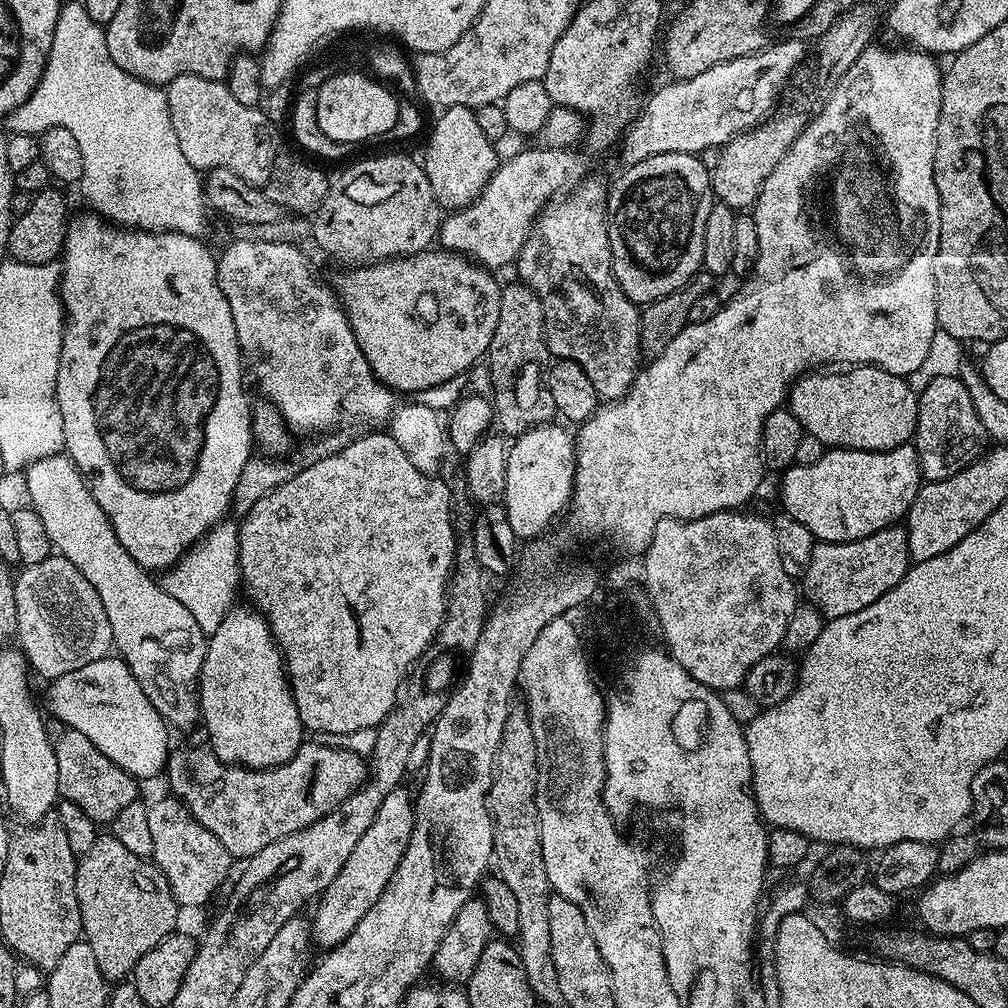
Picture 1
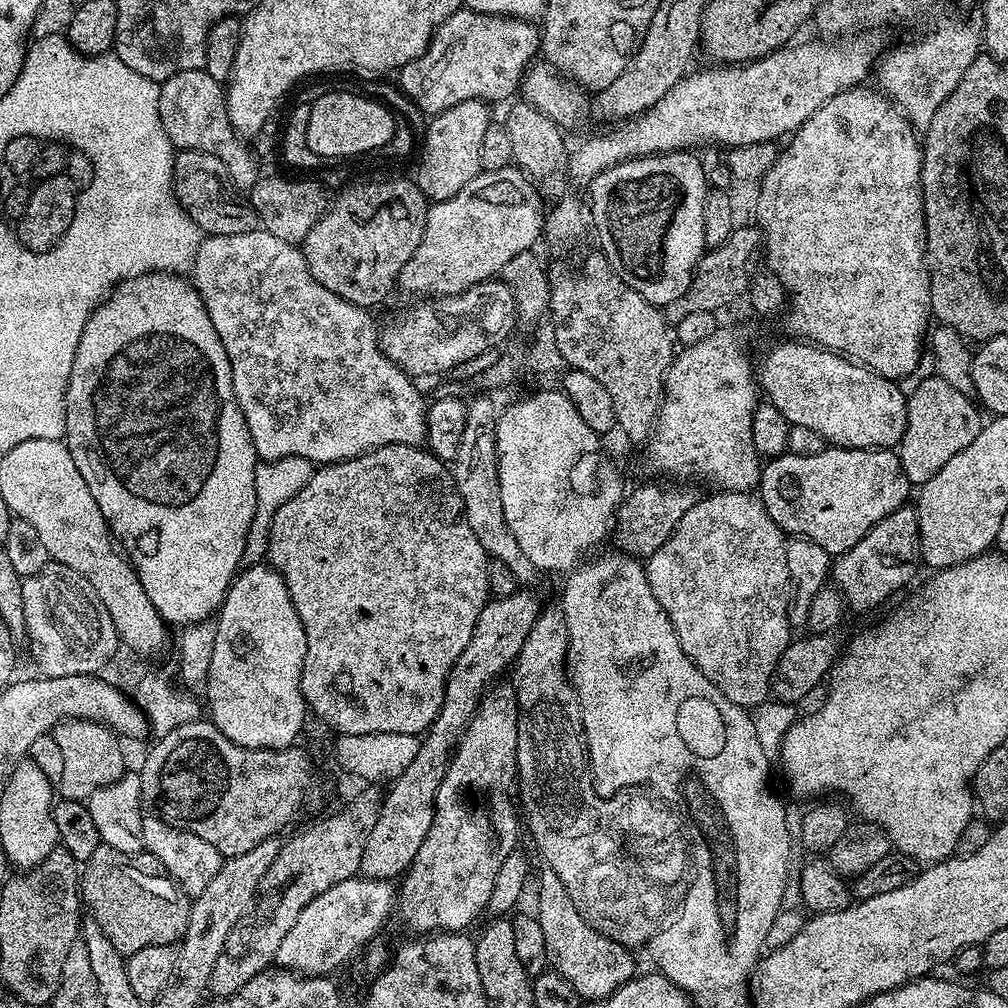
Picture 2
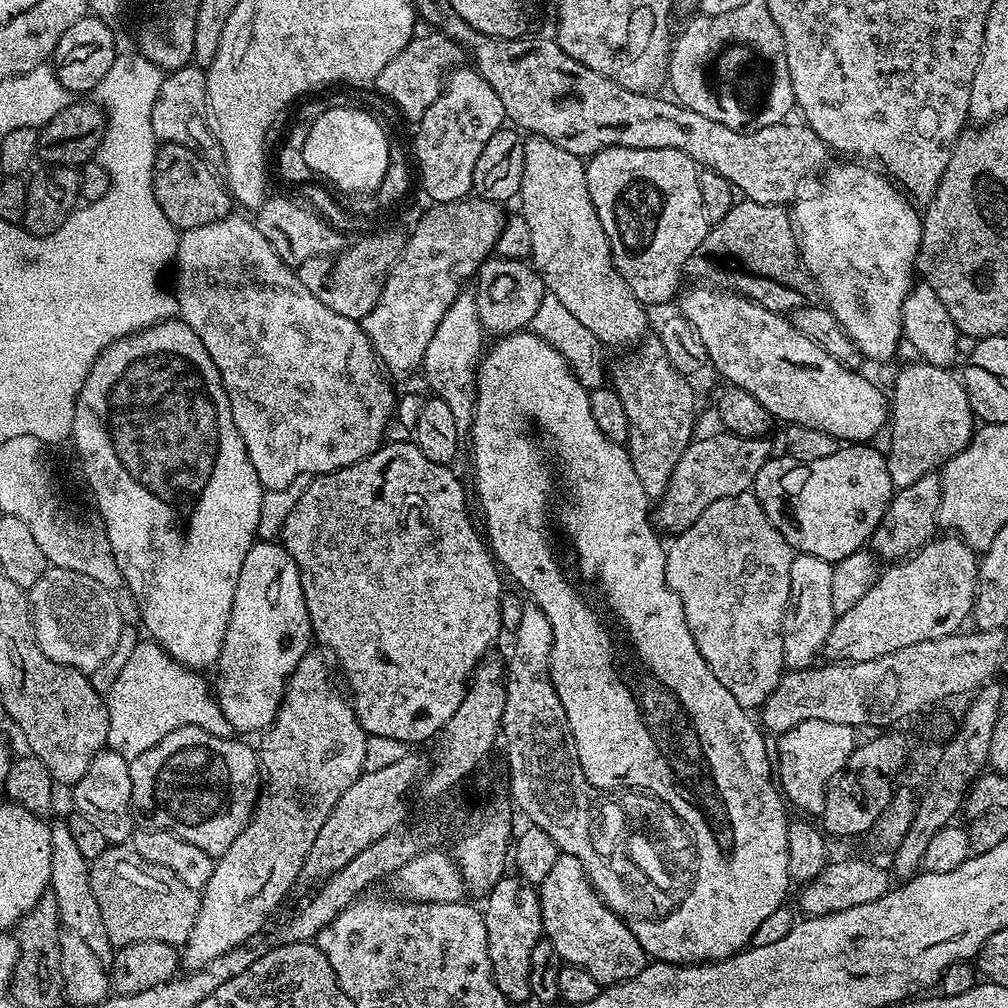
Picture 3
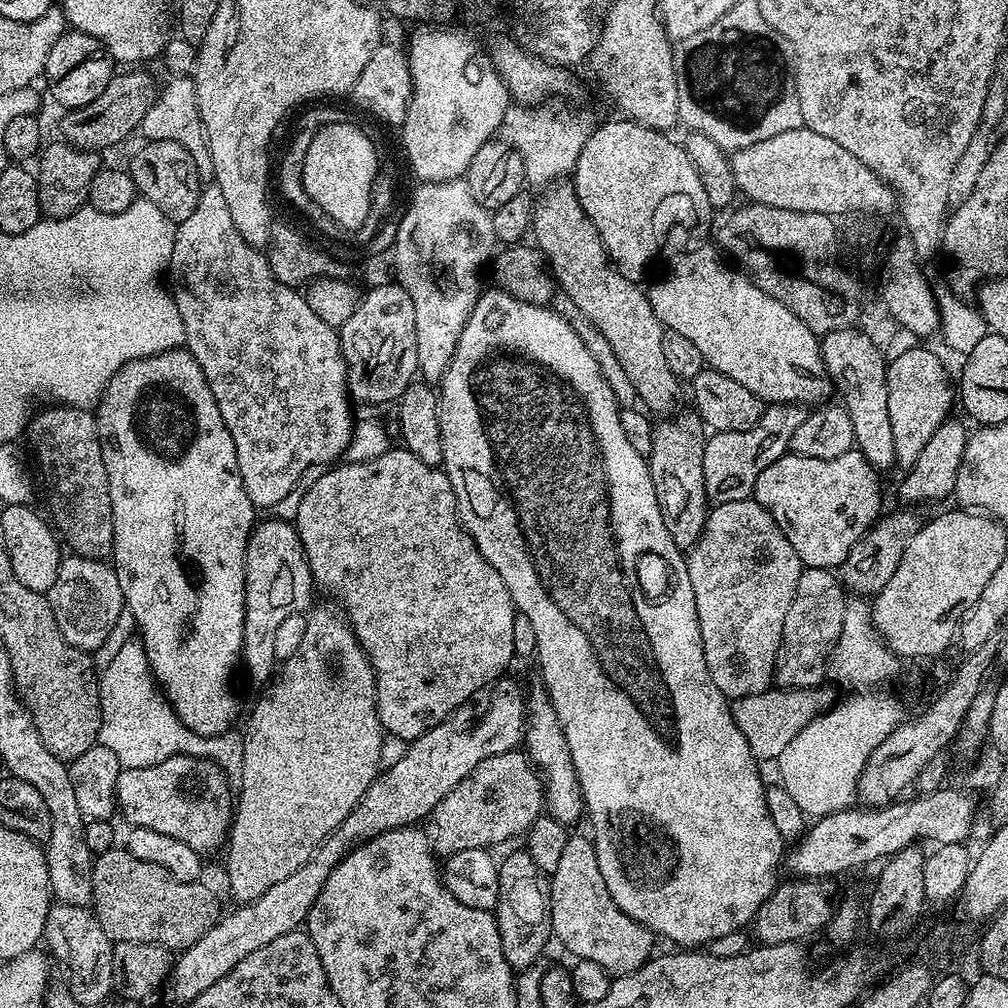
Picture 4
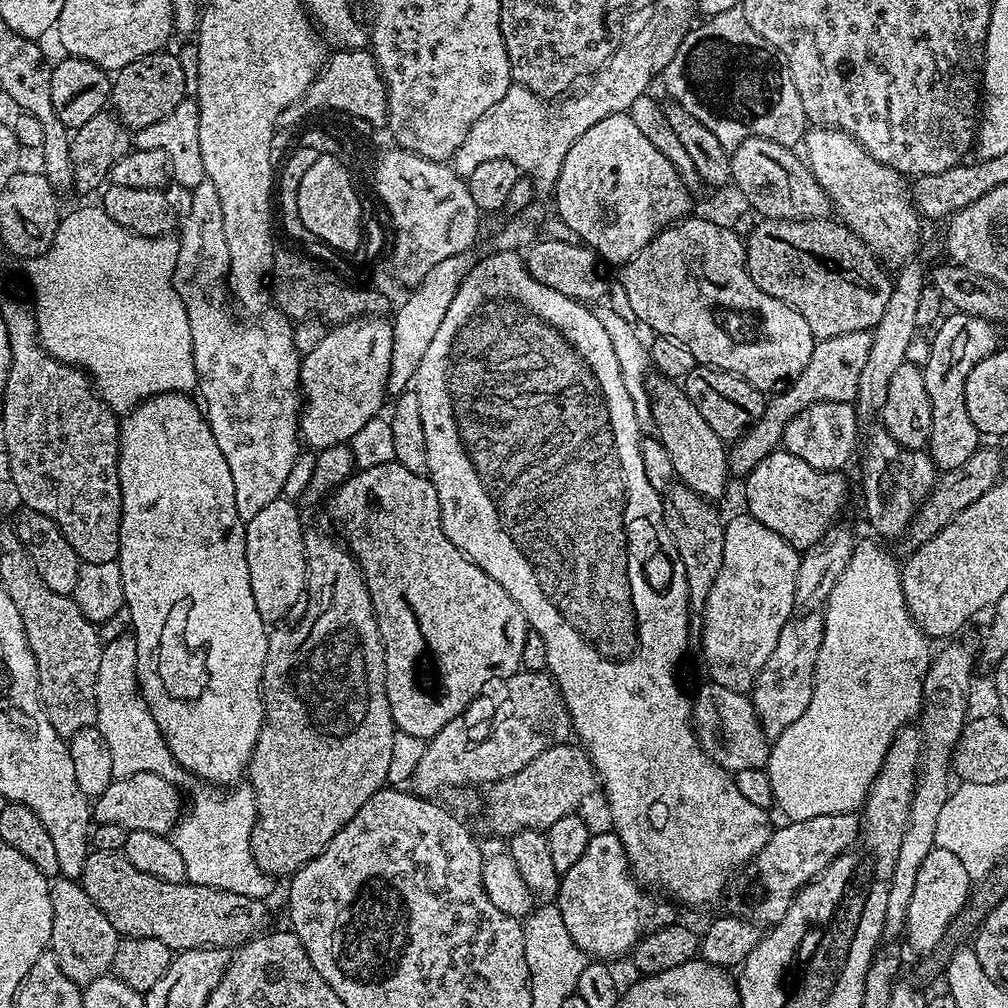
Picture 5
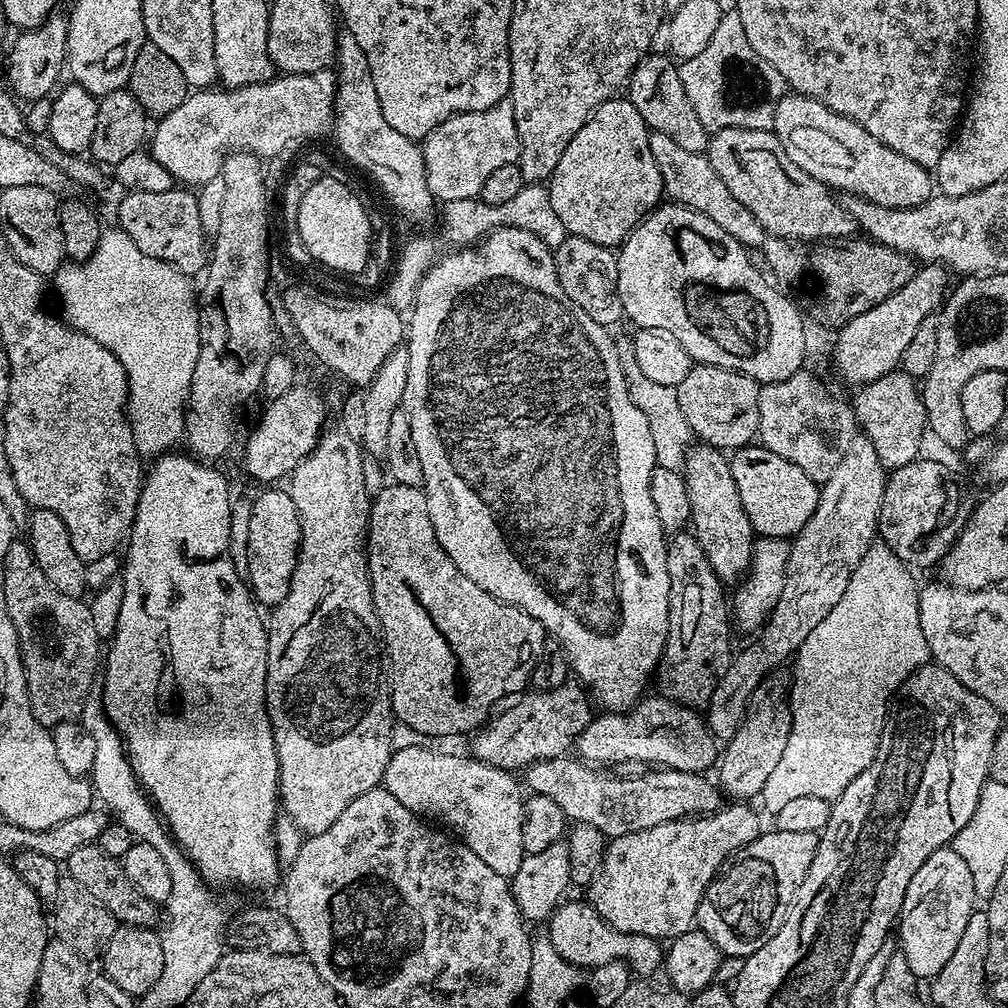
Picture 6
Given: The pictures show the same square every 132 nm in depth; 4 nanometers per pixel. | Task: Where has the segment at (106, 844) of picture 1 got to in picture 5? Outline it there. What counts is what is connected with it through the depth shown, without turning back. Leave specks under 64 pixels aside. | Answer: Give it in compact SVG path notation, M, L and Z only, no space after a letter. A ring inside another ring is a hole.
M89 851L86 866L82 870L79 883L83 884L86 894L110 918L114 930L121 937L137 936L138 938L158 938L167 948L183 950L186 948L226 948L243 945L257 934L265 931L264 923L268 920L267 903L264 900L246 898L246 894L234 894L226 888L206 888L197 884L175 884L162 882L150 874L142 874L142 870L130 866L130 862L118 852Z

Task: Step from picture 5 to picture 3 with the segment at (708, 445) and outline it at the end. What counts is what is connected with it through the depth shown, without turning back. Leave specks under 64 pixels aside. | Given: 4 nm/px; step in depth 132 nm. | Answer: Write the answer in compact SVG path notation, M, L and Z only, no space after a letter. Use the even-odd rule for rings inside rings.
M529 135L524 142L524 177L520 183L519 200L519 215L524 217L526 226L530 226L530 260L544 280L545 289L558 298L558 302L562 302L562 306L566 306L566 310L570 310L570 314L574 314L574 318L578 318L578 322L582 322L582 326L586 326L601 345L624 350L641 343L648 328L649 309L640 303L634 290L626 286L626 278L622 278L616 269L606 230L602 230L602 222L598 222L598 214L590 198L585 161L570 154L570 150L562 150L562 146L550 142L550 138Z

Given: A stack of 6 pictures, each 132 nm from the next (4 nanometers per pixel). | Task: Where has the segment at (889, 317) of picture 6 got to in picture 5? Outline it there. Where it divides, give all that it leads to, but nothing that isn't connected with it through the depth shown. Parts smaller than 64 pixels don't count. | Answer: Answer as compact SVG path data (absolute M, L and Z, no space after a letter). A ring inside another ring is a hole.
M871 331L838 334L838 338L817 340L814 350L810 354L810 362L806 362L806 370L802 370L802 374L798 374L796 380L775 393L775 395L765 403L762 418L758 418L758 422L728 448L728 462L731 471L735 473L735 475L737 472L740 478L747 477L748 472L754 470L754 466L758 466L758 462L762 462L762 458L766 458L769 454L777 451L777 449L781 447L786 426L795 416L802 414L802 410L806 410L818 402L853 403L858 394L858 382L862 375L862 368L866 363L866 358L869 357L871 342Z

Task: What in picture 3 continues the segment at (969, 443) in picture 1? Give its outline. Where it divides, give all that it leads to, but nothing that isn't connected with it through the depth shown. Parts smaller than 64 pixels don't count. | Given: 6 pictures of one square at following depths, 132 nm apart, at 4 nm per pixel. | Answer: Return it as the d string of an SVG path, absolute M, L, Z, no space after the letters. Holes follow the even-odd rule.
M923 362L908 364L896 376L896 385L890 388L890 432L892 441L886 447L886 459L893 489L899 490L906 486L914 486L918 478L926 478L937 470L943 469L944 464L958 455L971 442L974 435L974 417L970 398L964 389L963 379L955 376L952 368L930 366Z

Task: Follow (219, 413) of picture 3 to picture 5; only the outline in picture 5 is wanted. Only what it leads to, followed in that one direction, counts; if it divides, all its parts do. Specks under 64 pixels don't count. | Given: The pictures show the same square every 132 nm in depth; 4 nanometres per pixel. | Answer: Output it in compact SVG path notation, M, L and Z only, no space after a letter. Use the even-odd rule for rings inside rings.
M160 392L157 396L150 396L137 404L131 412L120 420L120 453L118 454L118 482L122 490L122 518L120 519L120 554L118 563L122 570L122 590L124 591L124 608L127 611L131 631L136 638L138 654L136 655L136 683L138 691L148 703L150 714L158 724L160 737L164 740L164 748L185 768L204 780L213 780L216 786L232 786L245 775L247 766L252 761L252 751L258 742L258 734L262 730L264 721L264 700L260 697L260 683L262 670L266 666L266 650L268 649L269 629L266 627L262 614L258 614L258 606L254 606L254 590L250 590L250 566L246 566L246 538L244 537L245 521L240 519L238 508L234 506L234 478L230 475L230 466L226 466L226 458L222 458L222 450L218 450L218 442L214 442L214 434L208 425L208 417L204 415L201 405L191 395L183 392Z

